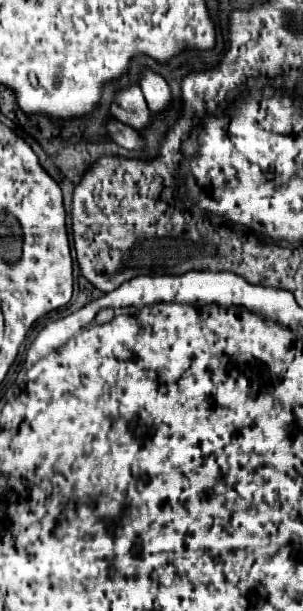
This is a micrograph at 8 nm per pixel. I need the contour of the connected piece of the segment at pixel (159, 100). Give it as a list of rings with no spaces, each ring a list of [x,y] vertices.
[[[151,69],[141,71],[139,87],[141,87],[151,111],[163,111],[163,109],[169,107],[171,91],[169,91],[165,79],[159,73],[153,73]]]

